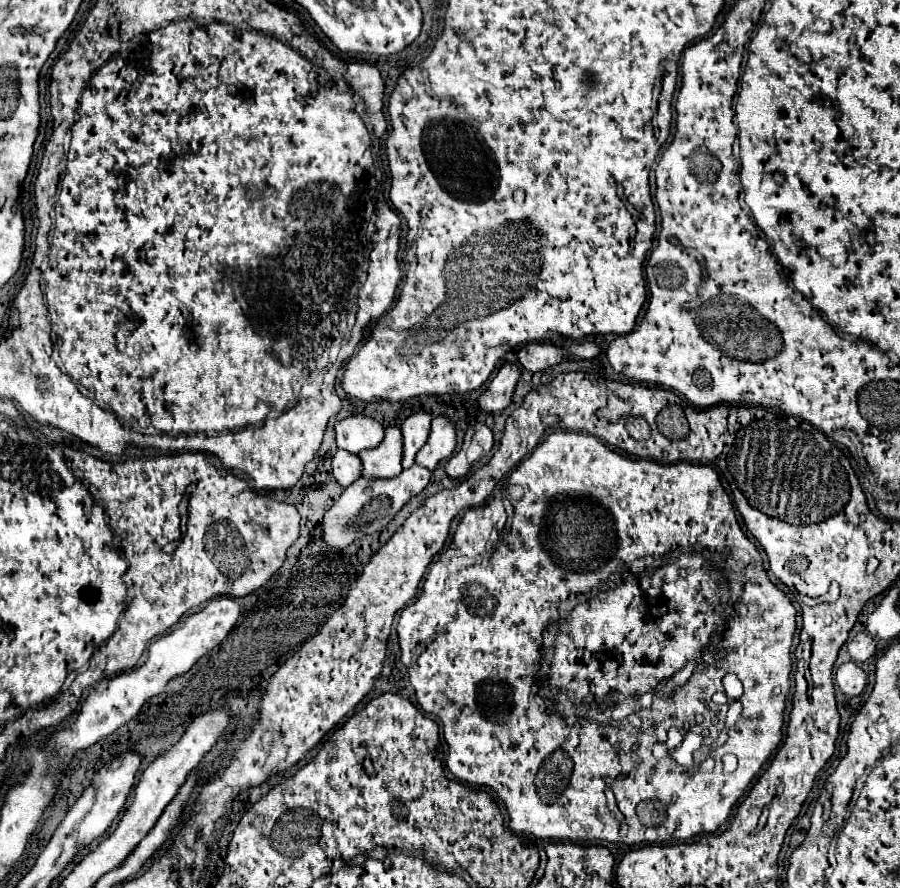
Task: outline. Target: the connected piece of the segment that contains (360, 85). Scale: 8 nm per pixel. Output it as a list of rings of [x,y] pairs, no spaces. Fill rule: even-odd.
[[[350,63],[344,71],[346,81],[350,81],[352,89],[364,99],[366,113],[370,115],[370,127],[376,139],[380,139],[386,133],[386,119],[382,113],[382,97],[384,97],[384,79],[380,71],[366,63]]]

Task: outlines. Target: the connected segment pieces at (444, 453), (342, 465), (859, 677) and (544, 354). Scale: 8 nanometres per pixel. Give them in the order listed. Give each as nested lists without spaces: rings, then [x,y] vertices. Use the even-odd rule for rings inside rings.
[[[436,417],[432,419],[432,433],[426,441],[426,445],[418,451],[416,463],[434,471],[434,467],[442,461],[448,459],[456,449],[456,431],[450,425],[446,417]]]
[[[338,449],[334,453],[334,457],[332,457],[332,475],[342,487],[348,487],[350,483],[354,483],[360,477],[360,469],[362,469],[362,463],[360,463],[358,455],[346,453],[342,449]]]
[[[850,661],[850,663],[844,663],[838,667],[836,671],[836,683],[840,687],[840,691],[848,697],[854,697],[854,695],[860,695],[864,685],[866,685],[866,675],[864,671],[858,667],[858,663]]]
[[[528,343],[518,351],[516,357],[518,357],[518,363],[530,373],[544,371],[564,361],[564,353],[550,343]]]

